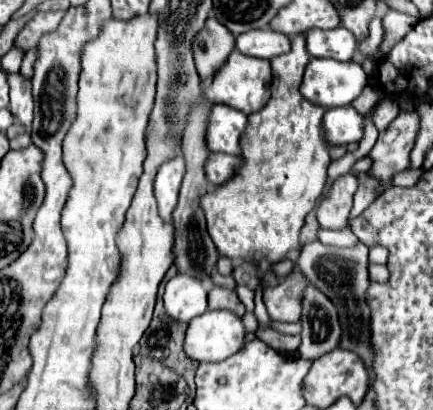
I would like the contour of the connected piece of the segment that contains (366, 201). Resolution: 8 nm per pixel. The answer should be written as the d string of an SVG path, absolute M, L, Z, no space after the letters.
M360 173L360 175L358 175L358 181L360 181L360 187L358 187L356 195L354 195L354 207L352 207L352 211L350 211L350 221L356 219L356 217L374 201L374 199L372 199L372 191L366 189L368 175L366 175L366 173Z

